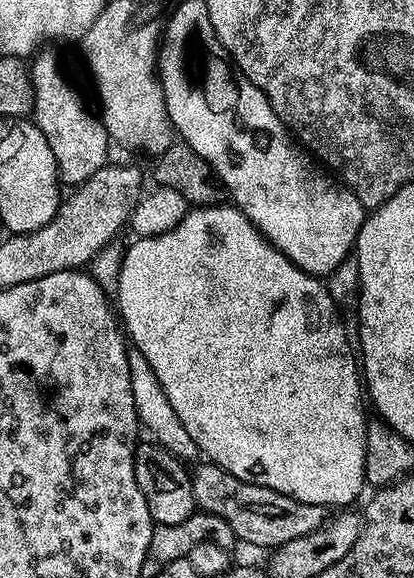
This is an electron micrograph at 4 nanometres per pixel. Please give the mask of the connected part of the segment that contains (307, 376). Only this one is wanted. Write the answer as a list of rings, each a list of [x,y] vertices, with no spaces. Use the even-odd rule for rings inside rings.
[[[212,204],[209,206],[195,206],[188,209],[187,215],[172,230],[168,230],[165,234],[153,234],[147,238],[136,237],[135,243],[121,254],[119,263],[119,276],[117,279],[117,287],[119,286],[119,306],[117,302],[117,314],[121,319],[122,329],[125,331],[126,337],[129,339],[130,345],[141,355],[145,356],[145,360],[149,360],[149,368],[153,368],[153,372],[157,372],[157,380],[161,380],[161,388],[165,388],[165,396],[169,396],[169,404],[173,404],[173,412],[177,412],[177,416],[181,416],[181,424],[185,424],[185,429],[189,431],[189,436],[193,436],[193,440],[199,446],[200,455],[206,456],[215,465],[223,470],[228,470],[233,476],[237,476],[241,480],[245,480],[249,484],[257,484],[265,488],[273,488],[273,492],[281,492],[285,496],[293,496],[297,500],[301,500],[305,504],[317,504],[328,508],[347,508],[352,505],[351,501],[358,496],[362,490],[365,490],[365,448],[367,447],[367,423],[368,415],[363,415],[363,402],[359,399],[359,390],[361,394],[361,370],[357,365],[357,354],[353,349],[353,342],[347,339],[347,330],[343,327],[343,322],[339,319],[341,314],[340,307],[329,296],[326,285],[316,275],[306,274],[297,264],[293,264],[281,251],[270,242],[264,234],[260,232],[253,223],[243,215],[243,211],[234,204]]]

